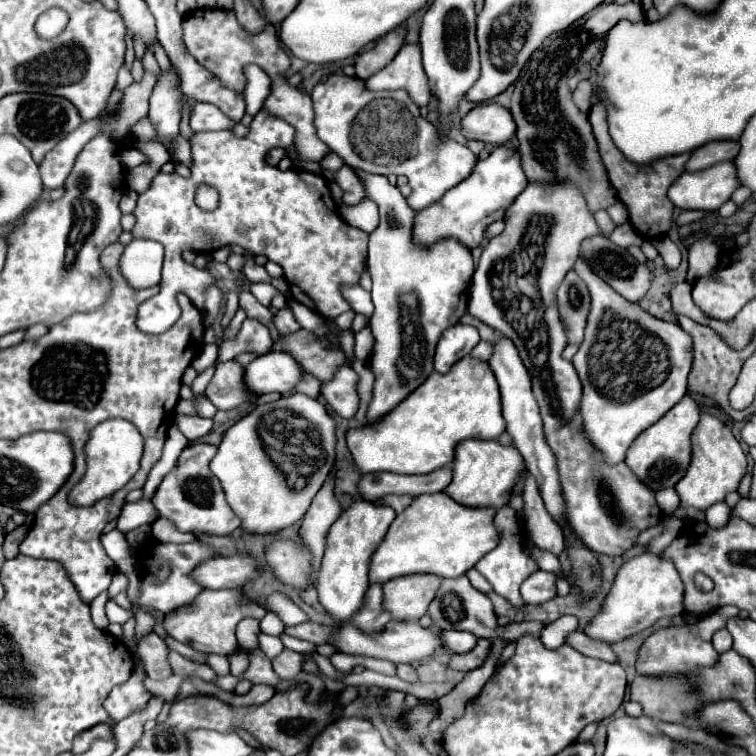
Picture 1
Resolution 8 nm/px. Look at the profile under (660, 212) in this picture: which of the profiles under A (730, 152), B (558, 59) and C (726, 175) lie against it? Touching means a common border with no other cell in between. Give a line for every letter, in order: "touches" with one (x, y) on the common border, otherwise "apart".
A: touches (688, 160)
B: touches (601, 158)
C: touches (668, 189)

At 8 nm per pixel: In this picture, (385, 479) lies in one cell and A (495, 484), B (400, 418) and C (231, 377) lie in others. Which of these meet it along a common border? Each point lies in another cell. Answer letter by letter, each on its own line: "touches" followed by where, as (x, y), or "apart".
A: touches (452, 477)
B: touches (406, 474)
C: apart

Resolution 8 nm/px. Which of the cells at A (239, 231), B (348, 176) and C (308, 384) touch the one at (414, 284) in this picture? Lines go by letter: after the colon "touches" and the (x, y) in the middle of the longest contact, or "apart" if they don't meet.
A: touches (367, 251)
B: touches (364, 183)
C: apart

